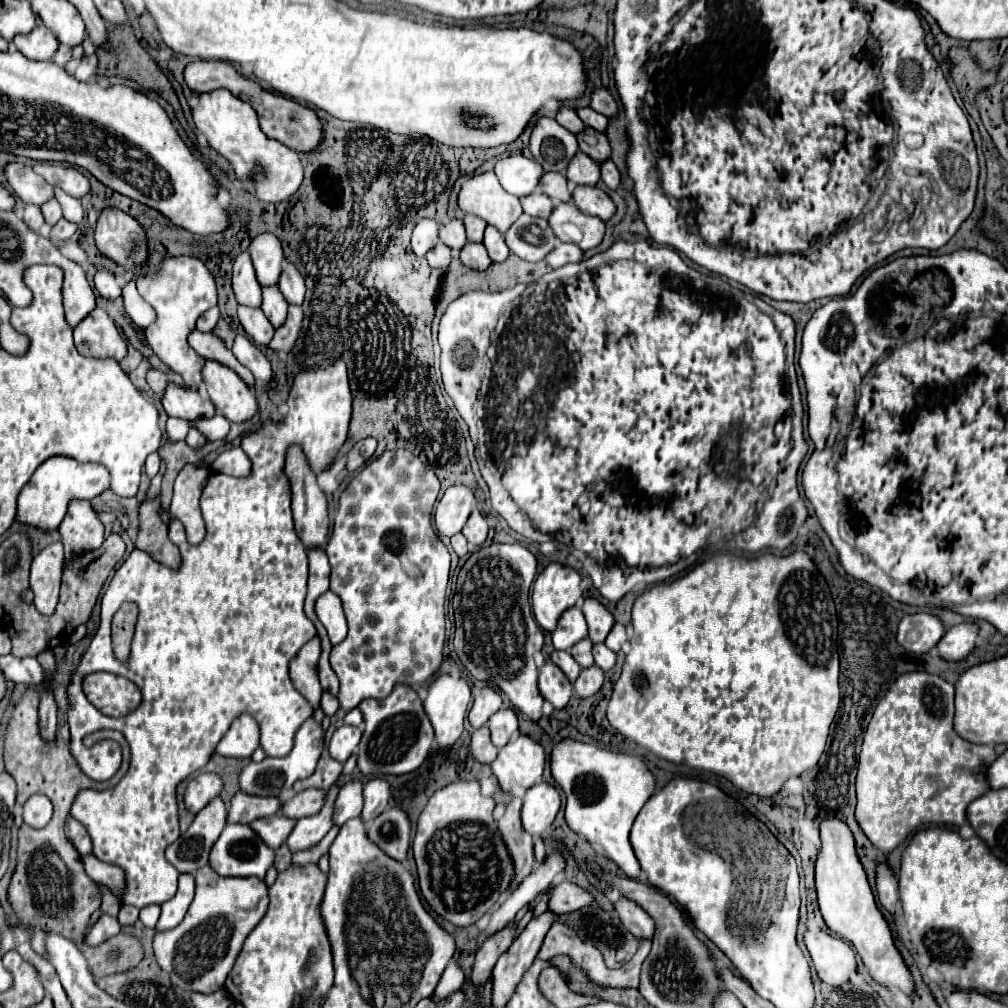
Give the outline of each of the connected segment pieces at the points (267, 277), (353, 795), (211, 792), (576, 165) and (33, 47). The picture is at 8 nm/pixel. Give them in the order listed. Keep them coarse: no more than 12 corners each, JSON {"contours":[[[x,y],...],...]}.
{"contours":[[[263,233],[249,245],[261,287],[277,285],[281,241]],[[349,781],[335,801],[333,823],[359,817],[363,783]],[[215,773],[187,783],[183,801],[189,813],[201,811],[221,793]],[[577,151],[567,167],[571,185],[597,185],[599,163]],[[37,27],[13,43],[33,61],[51,61],[59,39],[47,27]]]}

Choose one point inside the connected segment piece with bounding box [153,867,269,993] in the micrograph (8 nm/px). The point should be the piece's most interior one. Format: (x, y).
(197, 954)

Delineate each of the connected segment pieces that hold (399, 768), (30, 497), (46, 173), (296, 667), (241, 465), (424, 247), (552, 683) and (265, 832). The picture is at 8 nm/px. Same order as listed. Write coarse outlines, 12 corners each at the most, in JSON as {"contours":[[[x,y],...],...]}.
{"contours":[[[395,685],[359,705],[363,775],[403,775],[435,733],[419,695]],[[51,457],[19,493],[17,521],[49,533],[71,499],[111,483],[107,467]],[[65,163],[33,165],[35,173],[71,197],[89,193],[87,177]],[[319,637],[299,649],[289,665],[295,689],[315,709],[321,703],[317,677]],[[241,447],[215,459],[211,471],[247,477],[251,461]],[[417,221],[411,247],[417,257],[439,243],[437,221]],[[553,661],[539,669],[541,695],[563,709],[573,685]],[[279,813],[249,823],[271,849],[285,843],[293,825]]]}

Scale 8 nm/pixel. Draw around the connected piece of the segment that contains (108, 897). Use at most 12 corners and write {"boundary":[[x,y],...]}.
{"boundary":[[105,885],[103,893],[103,913],[119,913],[121,903],[109,893]]}

